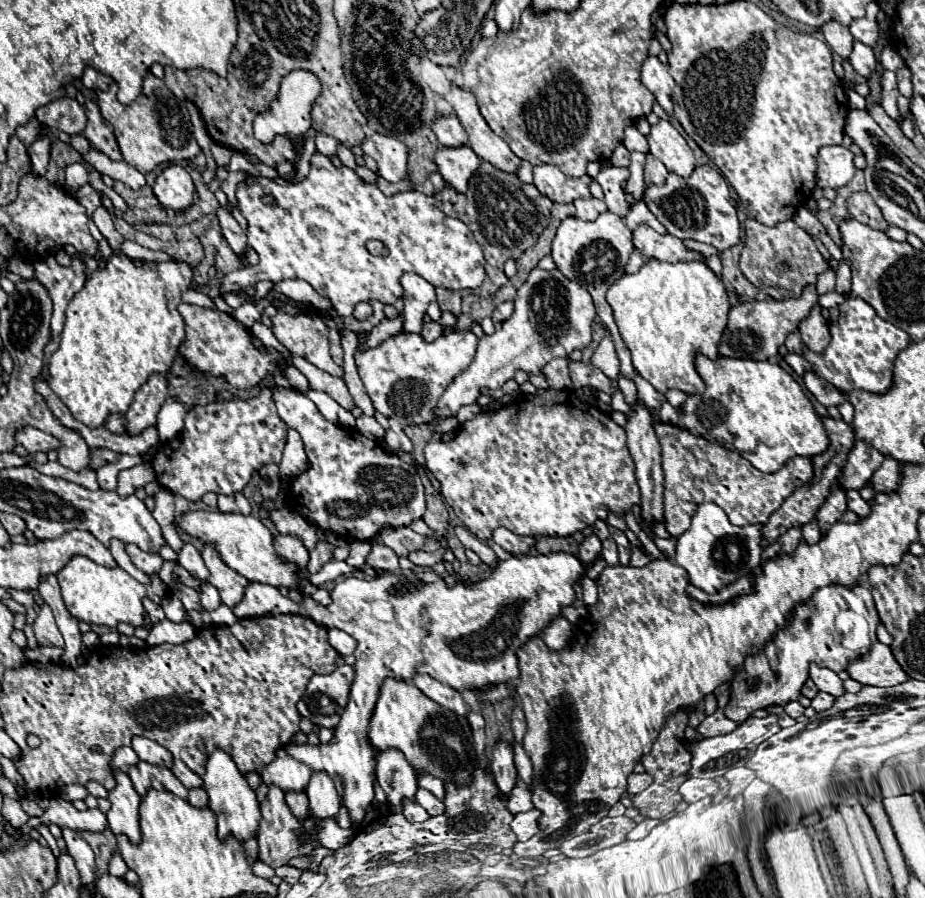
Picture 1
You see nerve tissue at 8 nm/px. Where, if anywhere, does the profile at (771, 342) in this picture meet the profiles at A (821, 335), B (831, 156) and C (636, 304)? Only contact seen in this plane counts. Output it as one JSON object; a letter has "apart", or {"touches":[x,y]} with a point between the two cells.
{"A":{"touches":[806,316]},"B":"apart","C":{"touches":[724,330]}}

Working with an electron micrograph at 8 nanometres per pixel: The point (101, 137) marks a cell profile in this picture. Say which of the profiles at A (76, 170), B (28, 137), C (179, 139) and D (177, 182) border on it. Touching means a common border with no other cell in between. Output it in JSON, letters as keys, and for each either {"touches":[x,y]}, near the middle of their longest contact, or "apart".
{"A":"apart","B":"apart","C":{"touches":[113,129]},"D":"apart"}

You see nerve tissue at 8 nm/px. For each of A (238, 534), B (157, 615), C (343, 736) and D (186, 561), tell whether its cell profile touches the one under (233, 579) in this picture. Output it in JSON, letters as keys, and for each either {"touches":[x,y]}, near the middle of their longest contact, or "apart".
{"A":{"touches":[225,562]},"B":"apart","C":{"touches":[242,596]},"D":{"touches":[205,565]}}

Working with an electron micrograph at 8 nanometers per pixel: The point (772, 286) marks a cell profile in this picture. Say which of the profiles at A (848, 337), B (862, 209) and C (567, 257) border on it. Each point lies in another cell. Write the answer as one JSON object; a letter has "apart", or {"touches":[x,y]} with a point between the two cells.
{"A":"apart","B":"apart","C":"apart"}

